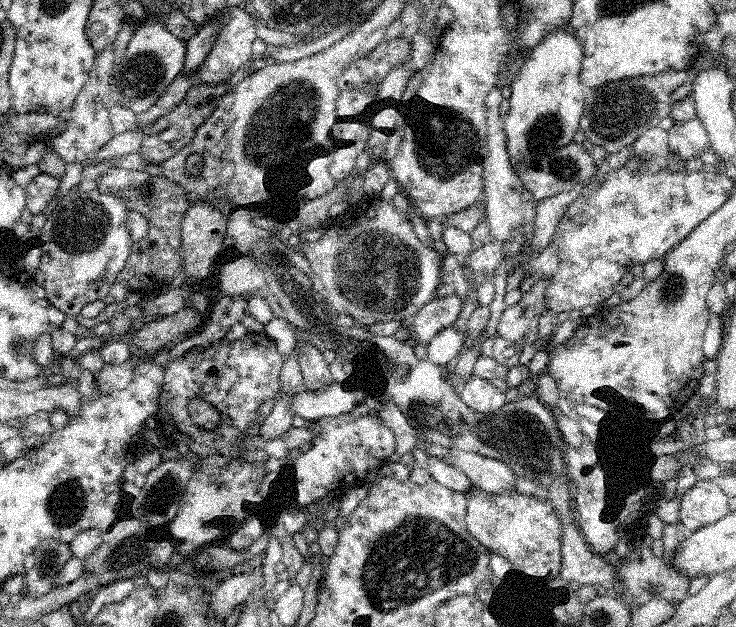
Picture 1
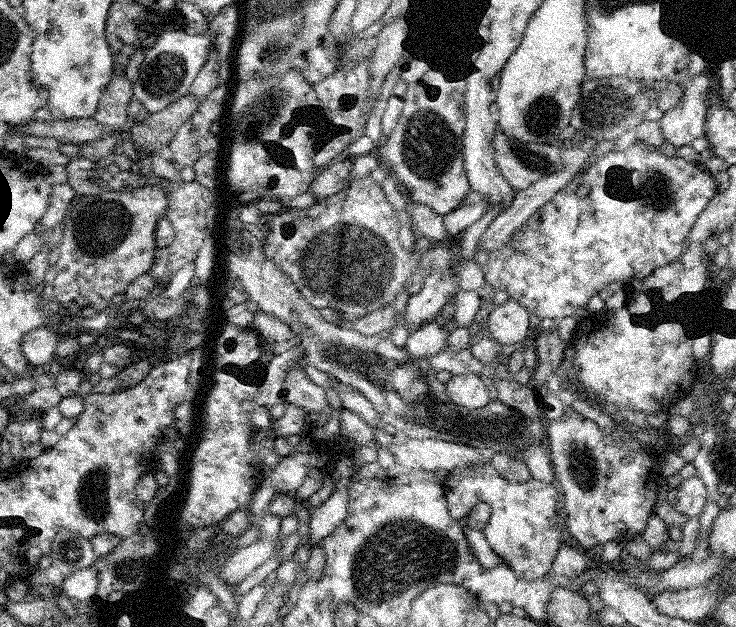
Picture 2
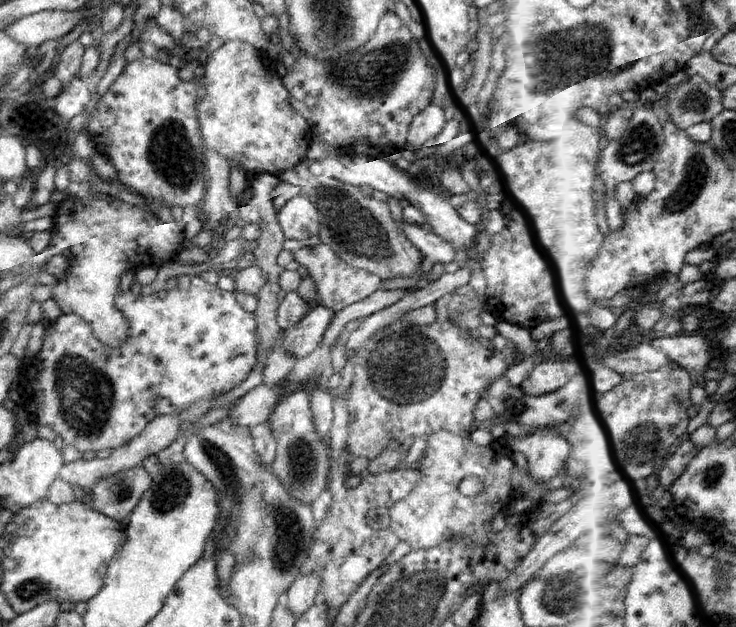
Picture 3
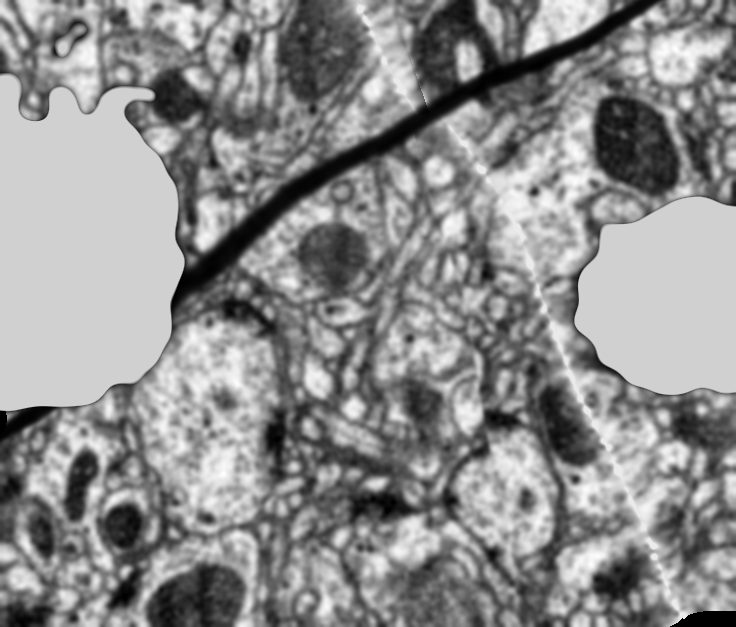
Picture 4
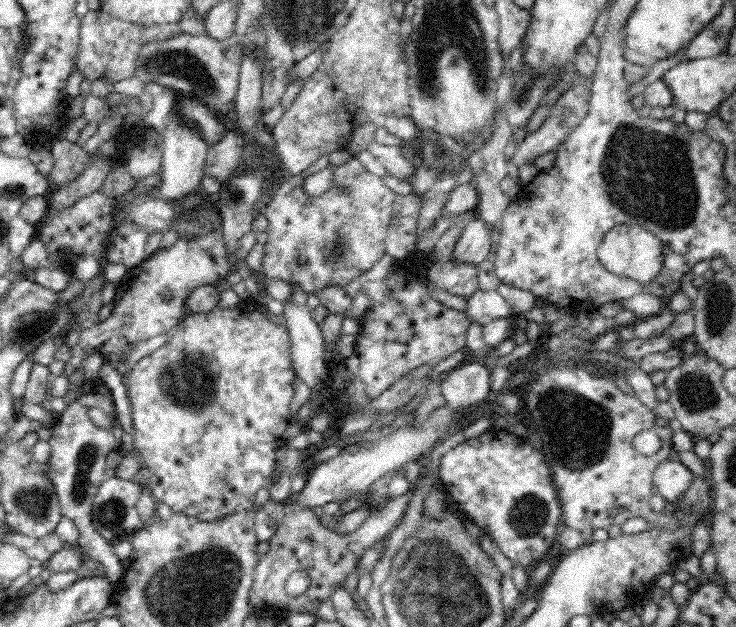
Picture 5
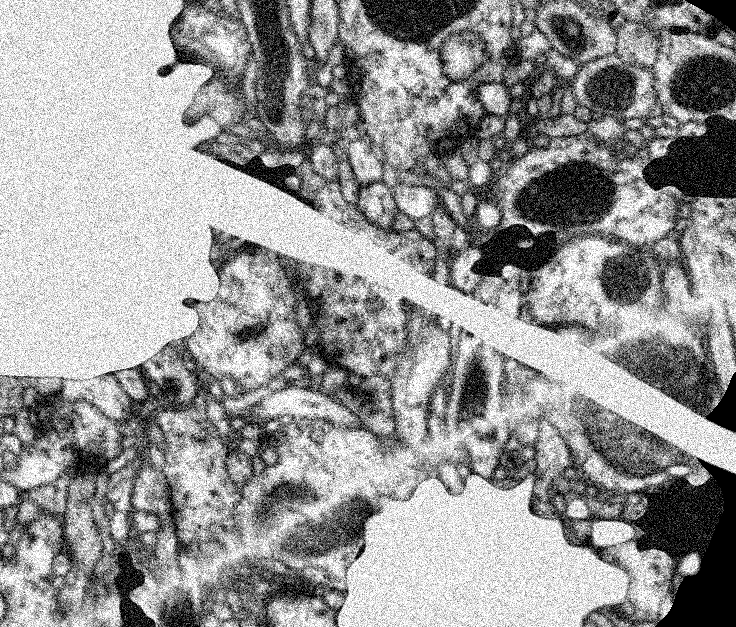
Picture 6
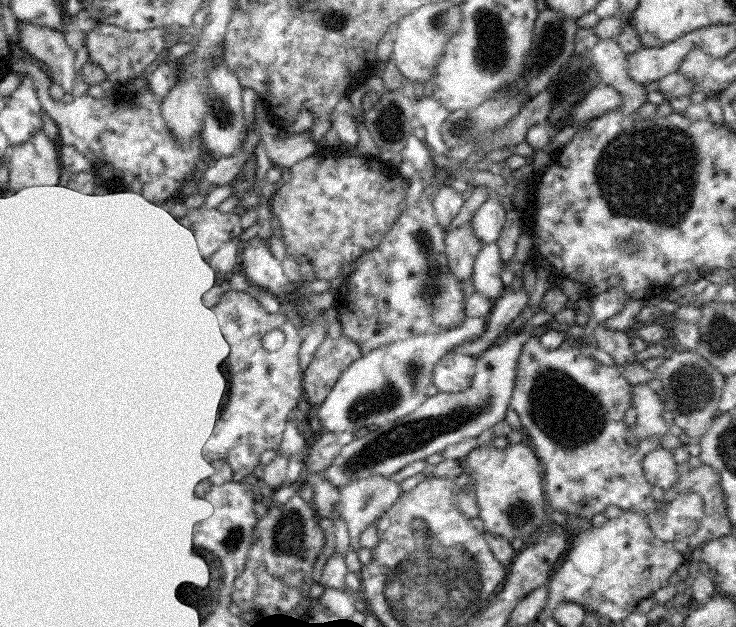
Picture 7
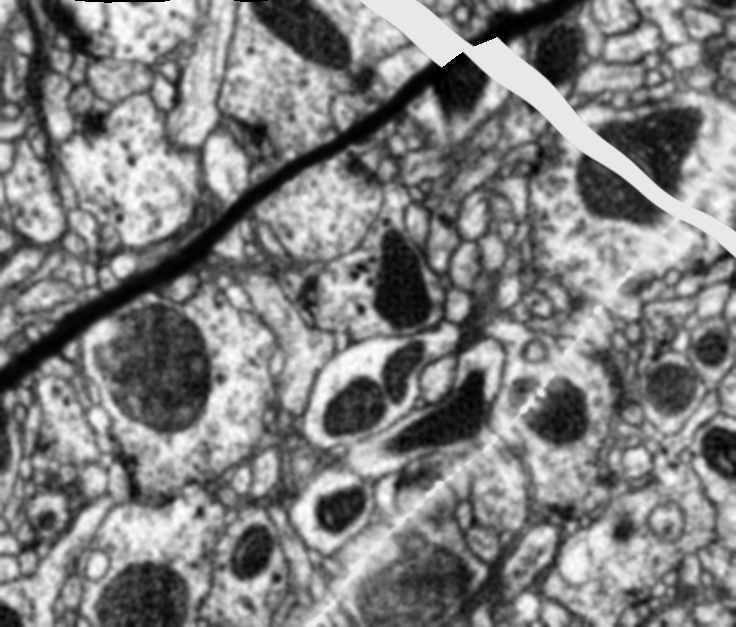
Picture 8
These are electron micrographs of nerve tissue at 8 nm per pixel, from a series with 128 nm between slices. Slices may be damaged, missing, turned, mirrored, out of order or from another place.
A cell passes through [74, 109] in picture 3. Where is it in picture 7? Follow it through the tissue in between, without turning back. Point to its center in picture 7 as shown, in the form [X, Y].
[660, 469]

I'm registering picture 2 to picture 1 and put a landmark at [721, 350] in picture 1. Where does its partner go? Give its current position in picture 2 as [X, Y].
[719, 350]

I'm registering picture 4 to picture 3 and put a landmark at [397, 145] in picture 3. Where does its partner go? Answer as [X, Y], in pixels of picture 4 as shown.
[364, 507]

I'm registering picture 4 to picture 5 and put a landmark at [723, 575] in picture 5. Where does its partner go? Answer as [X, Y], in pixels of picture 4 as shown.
[714, 551]

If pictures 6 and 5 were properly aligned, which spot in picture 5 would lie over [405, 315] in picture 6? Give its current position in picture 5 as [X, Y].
[413, 347]

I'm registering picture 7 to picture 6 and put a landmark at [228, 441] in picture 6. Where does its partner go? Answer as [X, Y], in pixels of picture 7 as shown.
[221, 272]

